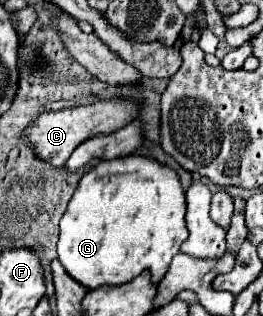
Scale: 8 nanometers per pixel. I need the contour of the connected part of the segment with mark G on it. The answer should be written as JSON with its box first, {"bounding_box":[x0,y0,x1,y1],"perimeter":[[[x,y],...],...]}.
{"bounding_box":[58,157,186,289],"perimeter":[[[116,157],[114,161],[100,161],[92,165],[80,179],[74,197],[70,199],[66,213],[60,221],[58,259],[70,277],[82,285],[94,289],[100,285],[120,285],[138,277],[144,269],[150,269],[152,281],[160,281],[170,267],[170,261],[180,253],[180,245],[186,239],[186,197],[184,187],[176,171],[168,165],[158,165],[150,157]]]}

